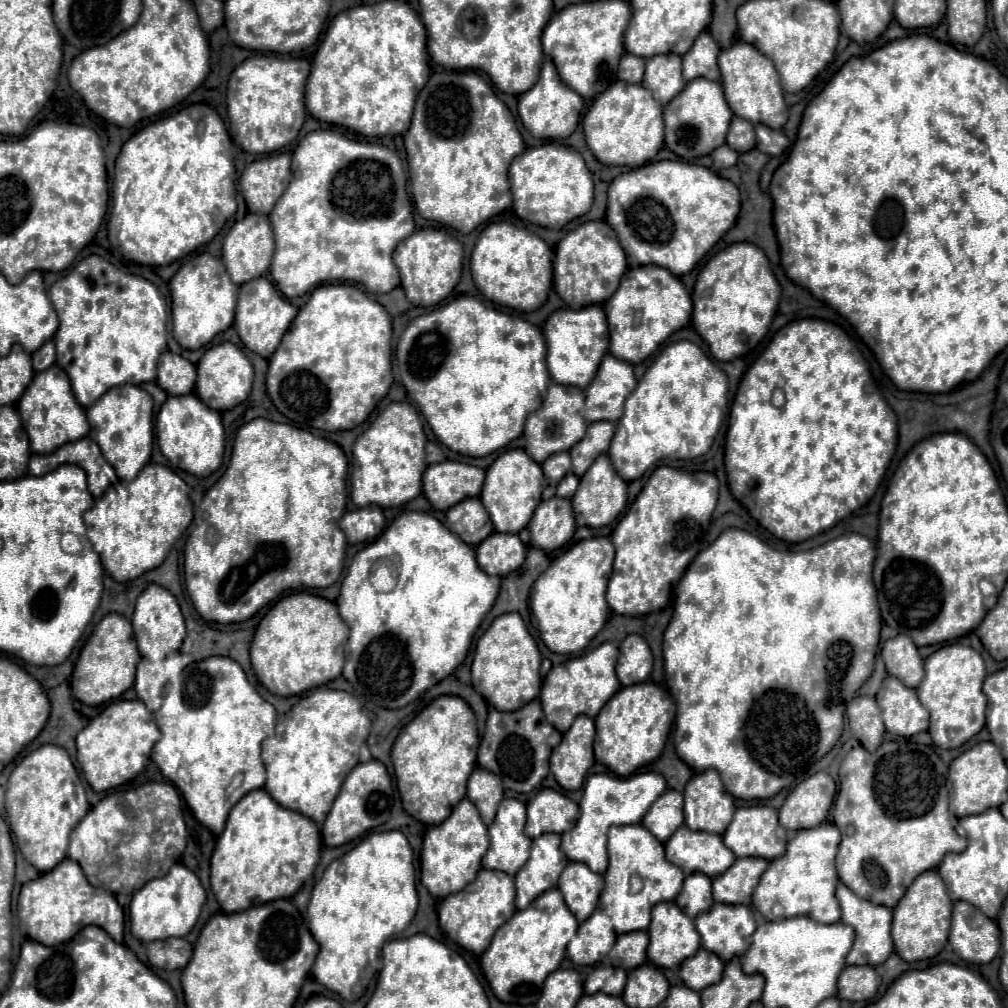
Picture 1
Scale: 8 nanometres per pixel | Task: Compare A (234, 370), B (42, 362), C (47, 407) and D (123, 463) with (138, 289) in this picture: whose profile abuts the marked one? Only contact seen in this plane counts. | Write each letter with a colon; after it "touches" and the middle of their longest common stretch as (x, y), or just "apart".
A: apart
B: touches (54, 350)
C: touches (70, 385)
D: touches (112, 387)

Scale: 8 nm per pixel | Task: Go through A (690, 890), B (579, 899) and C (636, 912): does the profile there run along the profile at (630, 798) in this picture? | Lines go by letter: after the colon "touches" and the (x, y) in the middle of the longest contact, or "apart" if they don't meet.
A: apart
B: touches (587, 866)
C: touches (607, 841)

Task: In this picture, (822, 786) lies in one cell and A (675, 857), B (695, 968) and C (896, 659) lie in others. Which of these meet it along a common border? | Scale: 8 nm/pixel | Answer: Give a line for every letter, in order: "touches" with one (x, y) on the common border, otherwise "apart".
A: apart
B: apart
C: apart

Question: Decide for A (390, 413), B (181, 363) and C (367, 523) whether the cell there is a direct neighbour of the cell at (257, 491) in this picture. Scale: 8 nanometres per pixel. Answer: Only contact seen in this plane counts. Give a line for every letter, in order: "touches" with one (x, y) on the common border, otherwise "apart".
A: touches (347, 477)
B: apart
C: touches (341, 529)

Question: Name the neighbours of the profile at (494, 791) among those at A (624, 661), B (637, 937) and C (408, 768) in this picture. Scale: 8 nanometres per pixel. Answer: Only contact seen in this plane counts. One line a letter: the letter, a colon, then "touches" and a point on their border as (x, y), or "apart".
A: apart
B: apart
C: touches (467, 780)

